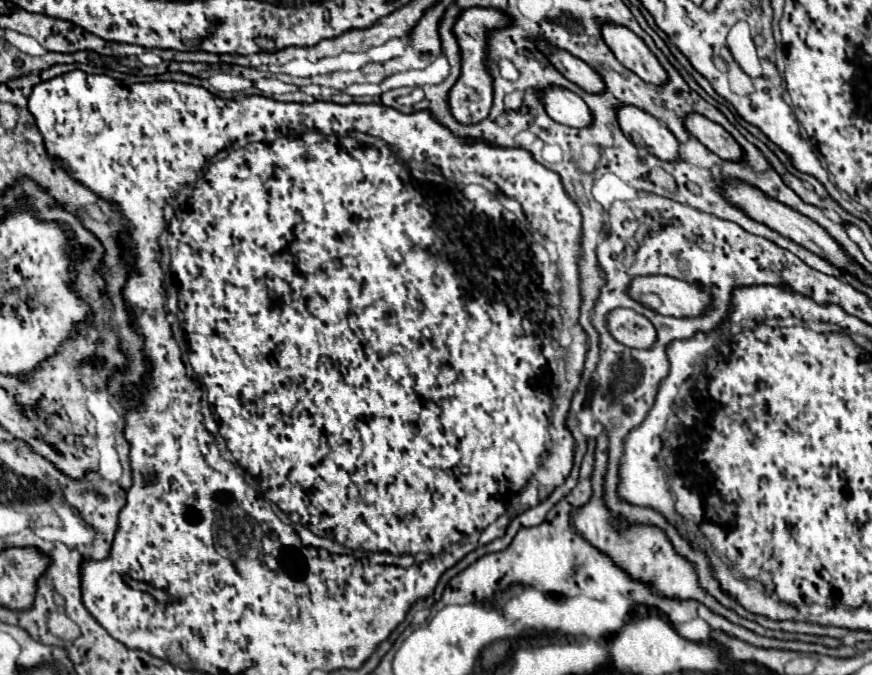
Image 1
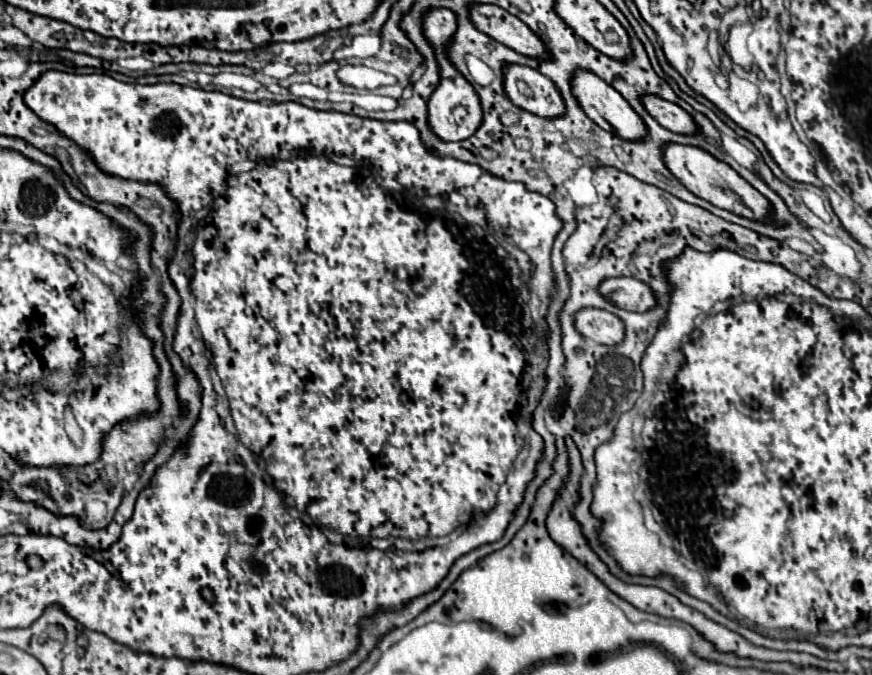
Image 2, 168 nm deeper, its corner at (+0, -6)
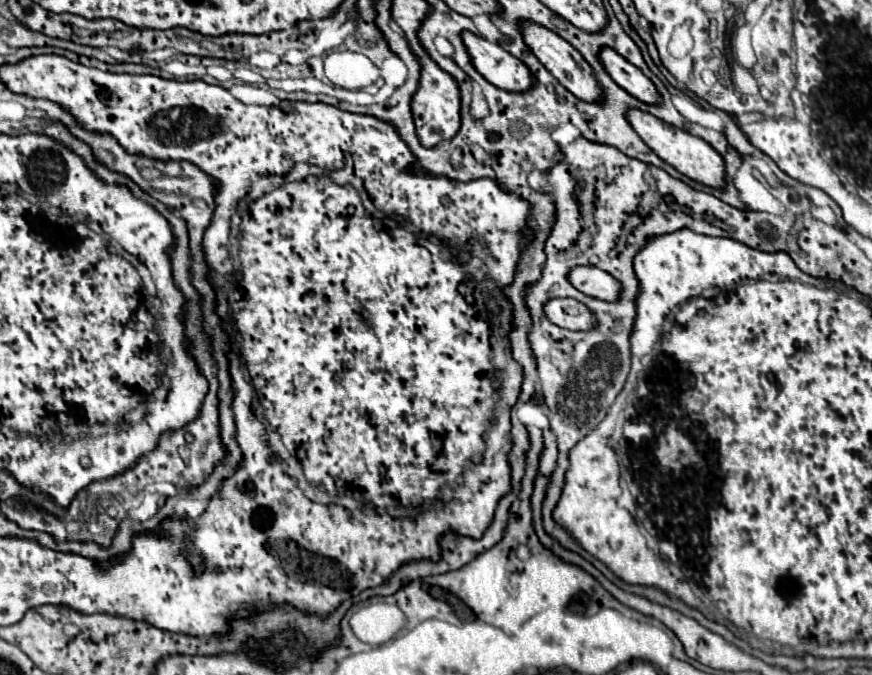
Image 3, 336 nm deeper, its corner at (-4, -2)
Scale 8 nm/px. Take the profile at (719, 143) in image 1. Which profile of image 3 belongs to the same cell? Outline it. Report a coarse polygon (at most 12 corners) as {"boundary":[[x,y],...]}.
{"boundary":[[604,48],[600,60],[618,86],[644,104],[662,98],[636,66]]}

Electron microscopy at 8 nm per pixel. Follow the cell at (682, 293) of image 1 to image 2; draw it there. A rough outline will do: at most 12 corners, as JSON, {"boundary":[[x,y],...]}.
{"boundary":[[606,278],[598,290],[610,304],[646,312],[652,290],[634,278]]}

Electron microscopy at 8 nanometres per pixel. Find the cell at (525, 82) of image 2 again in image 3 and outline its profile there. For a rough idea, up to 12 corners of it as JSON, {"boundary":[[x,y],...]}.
{"boundary":[[464,32],[476,70],[518,94],[536,86],[532,70],[496,42]]}

